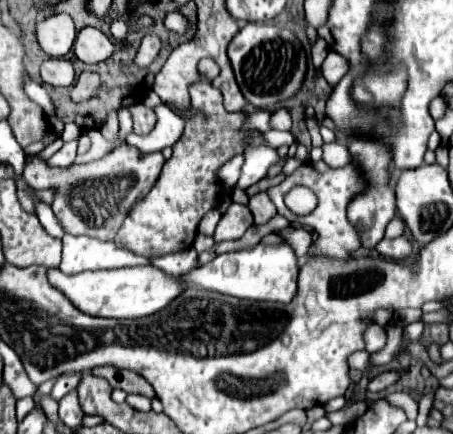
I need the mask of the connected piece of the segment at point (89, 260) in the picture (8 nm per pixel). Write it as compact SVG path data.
M67 234L63 236L62 244L62 261L59 268L67 268L67 272L151 264L145 256L137 256L127 248L115 246L115 242L101 242L91 236Z

